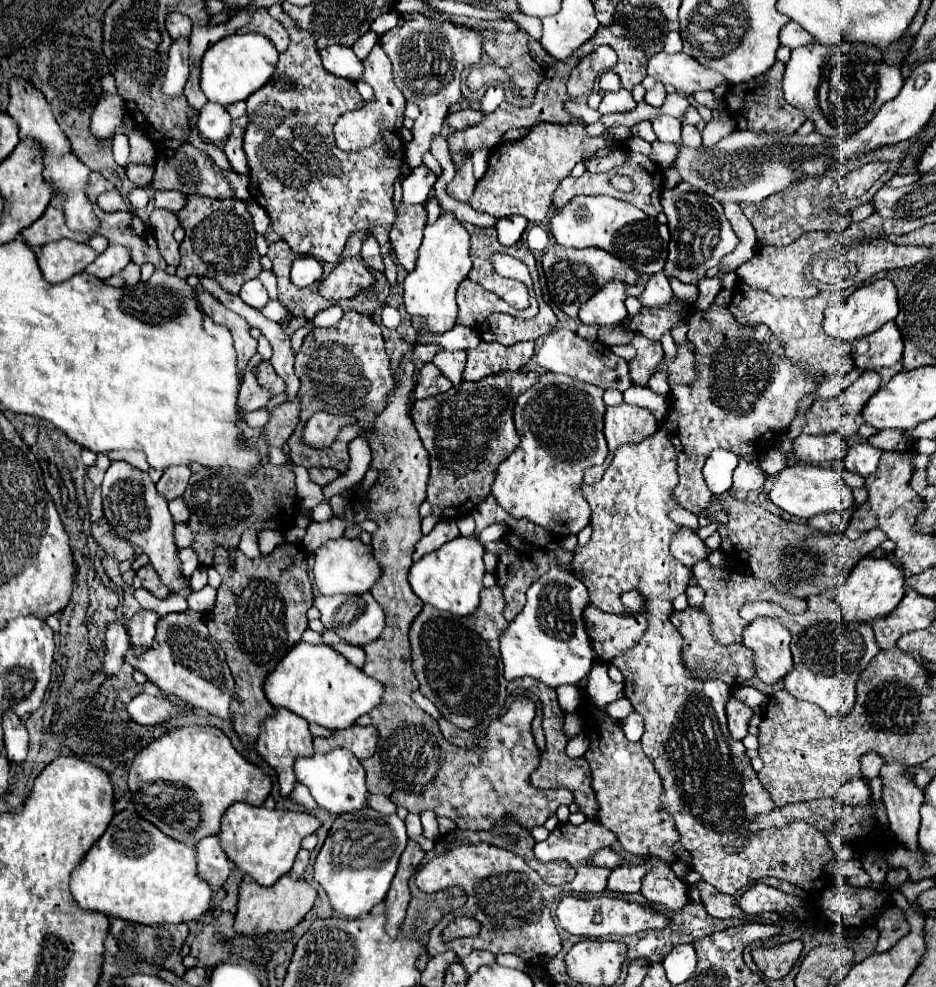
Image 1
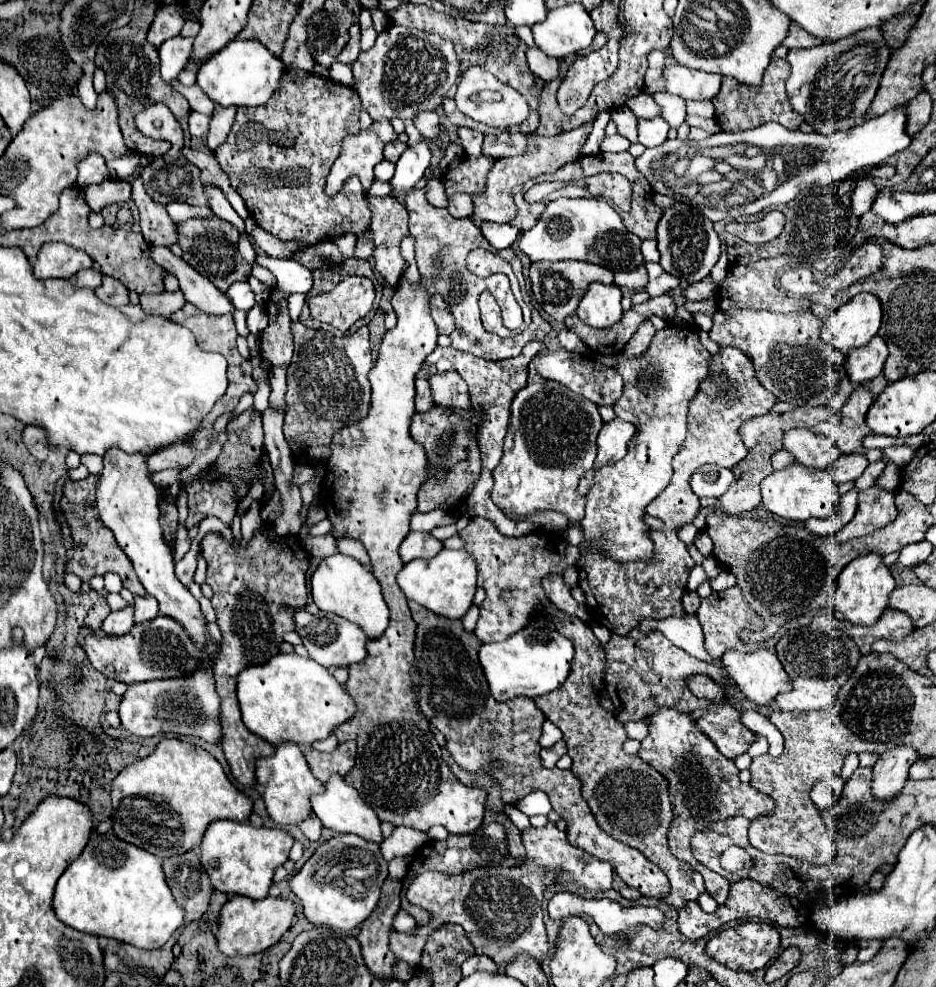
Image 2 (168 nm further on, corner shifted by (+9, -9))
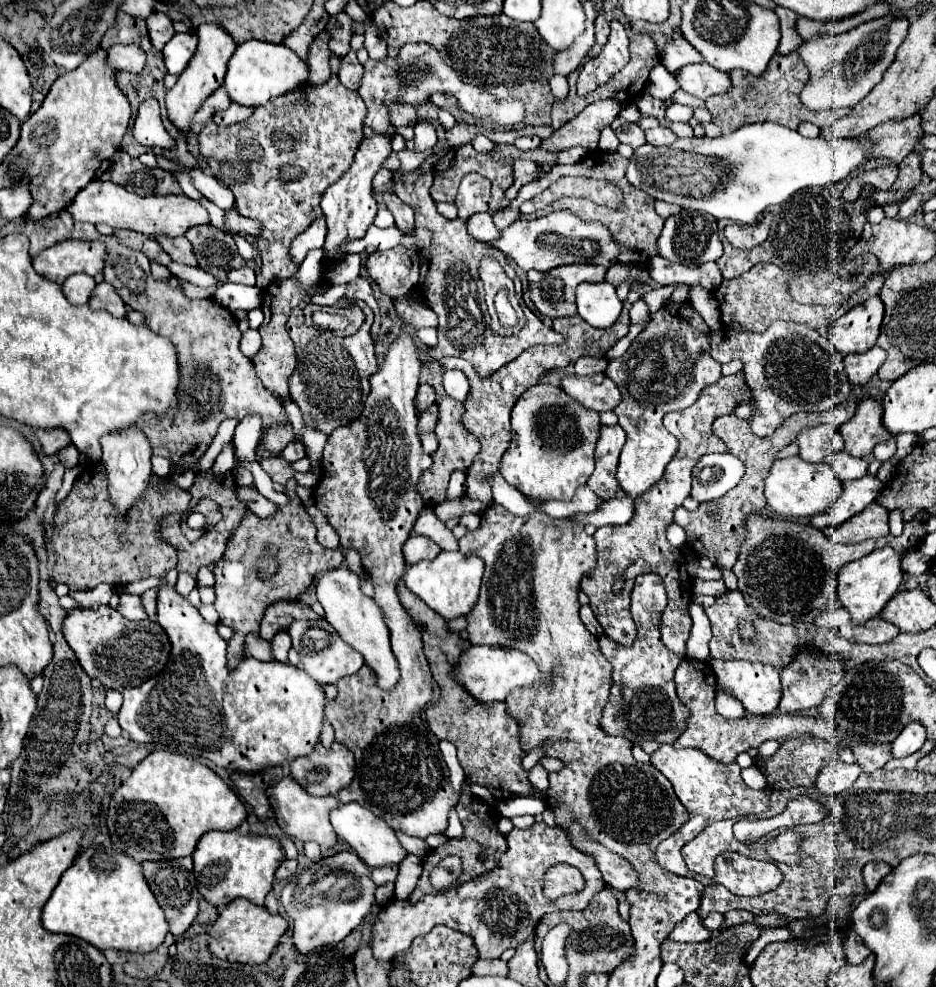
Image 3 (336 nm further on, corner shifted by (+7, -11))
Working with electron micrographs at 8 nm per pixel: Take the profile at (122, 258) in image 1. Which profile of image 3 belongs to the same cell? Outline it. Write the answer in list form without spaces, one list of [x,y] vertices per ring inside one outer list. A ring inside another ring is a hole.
[[[78,273],[78,275],[70,275],[70,277],[62,283],[62,293],[66,295],[66,299],[68,299],[72,305],[84,305],[84,303],[88,303],[94,285],[96,285],[94,277]]]

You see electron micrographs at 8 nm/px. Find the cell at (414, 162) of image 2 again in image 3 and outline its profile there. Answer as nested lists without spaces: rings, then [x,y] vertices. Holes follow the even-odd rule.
[[[420,121],[420,123],[414,127],[414,131],[416,131],[414,145],[416,145],[418,151],[424,153],[424,151],[428,151],[428,149],[432,149],[432,147],[436,145],[438,137],[436,137],[436,129],[434,129],[432,123],[428,123],[428,121]]]

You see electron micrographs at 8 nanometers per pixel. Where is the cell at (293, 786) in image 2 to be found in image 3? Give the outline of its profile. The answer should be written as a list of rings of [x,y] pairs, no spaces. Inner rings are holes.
[[[284,777],[280,783],[276,783],[274,787],[268,789],[268,799],[276,813],[276,821],[286,835],[290,835],[298,841],[304,841],[304,843],[316,841],[320,847],[336,845],[338,835],[334,833],[332,823],[330,823],[330,811],[340,805],[340,801],[336,797],[312,797],[298,783],[294,783],[290,777]]]

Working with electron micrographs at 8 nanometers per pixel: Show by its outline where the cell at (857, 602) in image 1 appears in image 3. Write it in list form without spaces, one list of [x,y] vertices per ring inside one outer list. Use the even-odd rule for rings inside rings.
[[[882,547],[858,561],[852,561],[842,571],[838,571],[838,599],[848,609],[854,623],[860,625],[870,617],[876,617],[884,609],[884,605],[896,595],[904,577],[900,557],[902,555],[896,553],[892,547]]]

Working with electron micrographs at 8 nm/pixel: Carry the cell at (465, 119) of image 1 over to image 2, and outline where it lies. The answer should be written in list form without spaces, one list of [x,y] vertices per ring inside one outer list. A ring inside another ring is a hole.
[[[420,113],[416,117],[416,127],[420,129],[420,133],[426,137],[426,139],[438,139],[442,137],[442,123],[440,123],[440,117],[438,113]]]

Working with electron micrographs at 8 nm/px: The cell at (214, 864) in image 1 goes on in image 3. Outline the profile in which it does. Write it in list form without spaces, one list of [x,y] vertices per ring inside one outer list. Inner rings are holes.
[[[182,857],[182,859],[172,859],[172,861],[144,861],[140,865],[142,865],[142,875],[144,875],[148,887],[156,895],[156,901],[166,915],[170,933],[182,935],[192,925],[194,917],[198,915],[198,901],[202,899],[196,889],[196,881],[194,881],[192,859]]]

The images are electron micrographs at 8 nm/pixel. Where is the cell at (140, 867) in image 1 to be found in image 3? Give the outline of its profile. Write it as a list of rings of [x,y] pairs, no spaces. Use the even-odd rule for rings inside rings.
[[[104,847],[82,851],[74,865],[64,871],[52,897],[44,905],[42,927],[50,933],[84,939],[100,951],[122,949],[132,953],[154,951],[168,933],[164,913],[142,877],[140,863]]]

